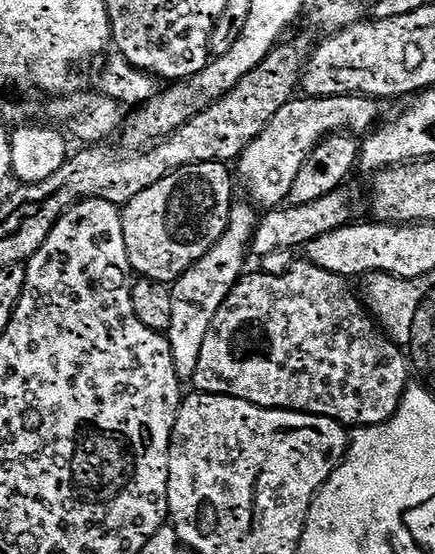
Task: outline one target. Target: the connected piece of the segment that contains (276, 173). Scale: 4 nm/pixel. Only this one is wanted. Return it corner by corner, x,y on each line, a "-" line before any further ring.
339,94
333,98
293,97
239,156
236,172
248,190
249,201
264,210
281,207
288,199
299,169
321,139
337,132
367,135
381,121
380,106
377,99
365,98
362,94

